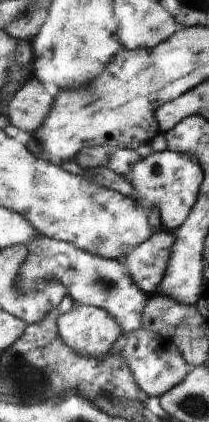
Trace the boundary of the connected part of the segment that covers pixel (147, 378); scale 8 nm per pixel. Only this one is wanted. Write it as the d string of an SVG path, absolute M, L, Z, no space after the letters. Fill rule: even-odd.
M141 328L137 332L129 333L121 352L134 370L134 377L139 385L153 398L160 398L177 385L181 385L193 370L192 365L181 356L181 349L176 343L149 329Z

